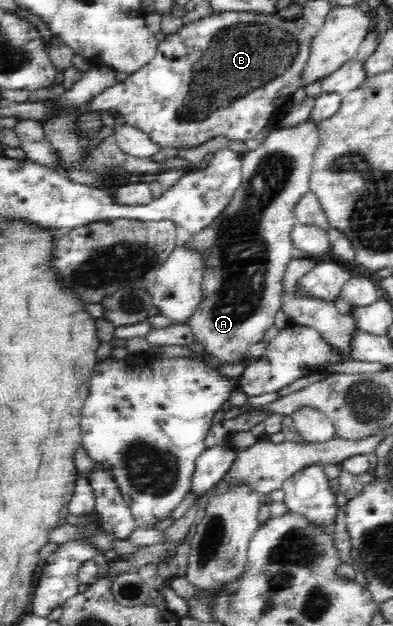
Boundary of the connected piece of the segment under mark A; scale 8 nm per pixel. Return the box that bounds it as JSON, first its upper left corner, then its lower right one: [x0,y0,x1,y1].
[185,120,319,363]

